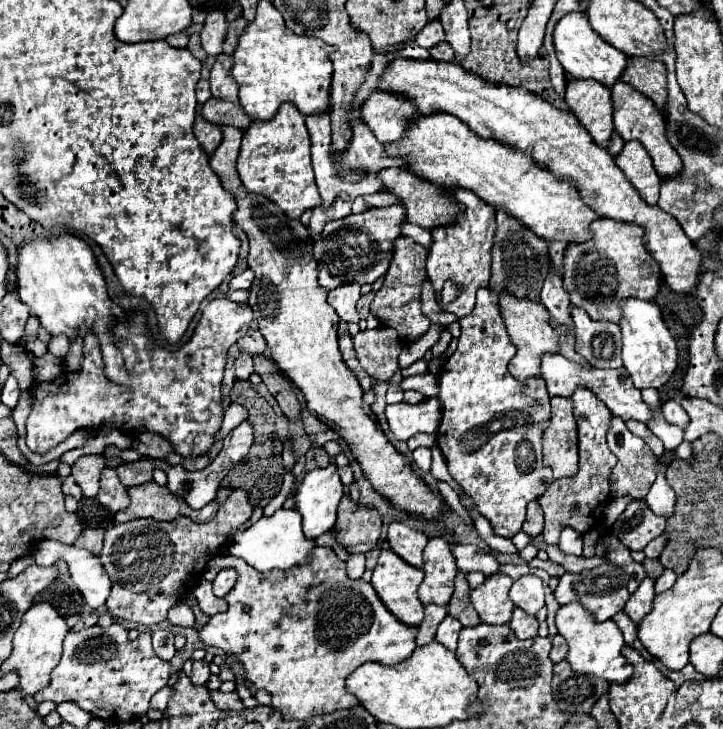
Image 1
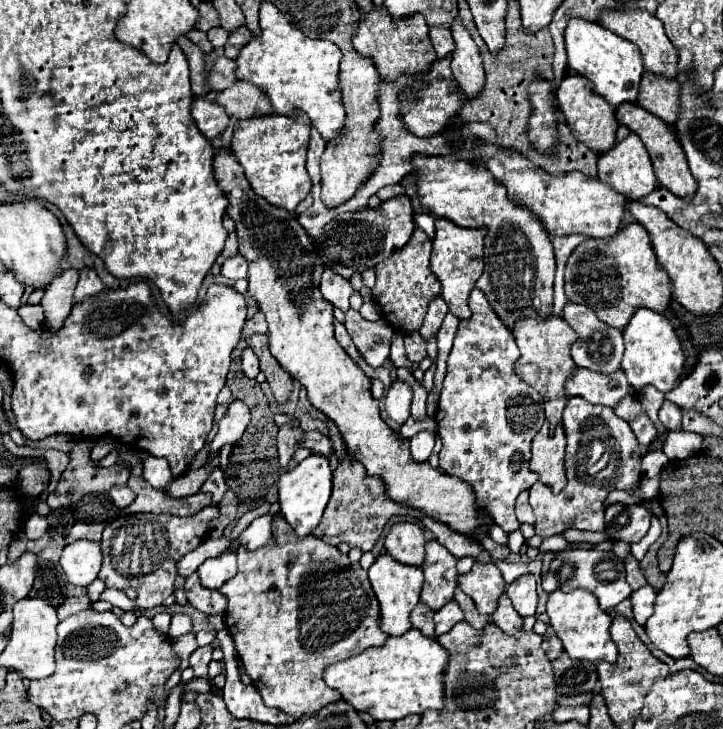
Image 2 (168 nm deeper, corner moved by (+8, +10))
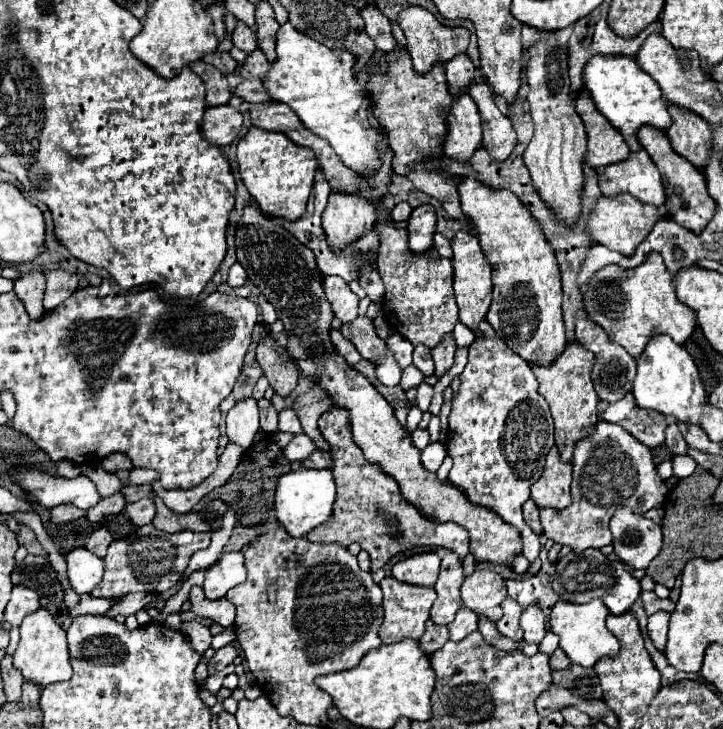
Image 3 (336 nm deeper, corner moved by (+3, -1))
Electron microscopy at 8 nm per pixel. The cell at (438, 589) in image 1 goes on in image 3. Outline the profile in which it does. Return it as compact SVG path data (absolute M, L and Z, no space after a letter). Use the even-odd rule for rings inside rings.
M449 551L441 561L441 573L435 583L437 601L431 609L433 623L447 625L455 619L455 611L463 605L461 595L459 595L463 579L465 579L465 575L463 575L461 559L453 551Z

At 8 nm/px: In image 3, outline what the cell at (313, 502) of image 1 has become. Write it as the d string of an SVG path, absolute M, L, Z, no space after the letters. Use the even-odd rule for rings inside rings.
M299 467L279 477L275 491L275 517L291 537L305 537L313 527L325 523L335 503L335 483L329 469Z

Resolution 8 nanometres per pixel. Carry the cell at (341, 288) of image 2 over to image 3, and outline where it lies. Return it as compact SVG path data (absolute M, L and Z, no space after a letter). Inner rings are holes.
M337 277L323 279L323 289L335 317L339 317L343 323L349 323L357 317L359 297L349 289L349 285L343 279L337 279Z

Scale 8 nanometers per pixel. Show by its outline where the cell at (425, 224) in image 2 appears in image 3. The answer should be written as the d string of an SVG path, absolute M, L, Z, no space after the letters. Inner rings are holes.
M435 233L435 249L437 249L437 253L439 253L441 257L447 257L447 259L453 257L451 243L449 243L449 239L445 239L441 233Z

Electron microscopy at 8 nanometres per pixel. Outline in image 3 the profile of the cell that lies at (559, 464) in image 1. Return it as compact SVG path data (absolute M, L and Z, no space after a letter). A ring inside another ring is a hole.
M553 447L547 455L547 465L543 477L531 487L531 499L539 509L565 509L571 505L571 463L561 461L557 447Z

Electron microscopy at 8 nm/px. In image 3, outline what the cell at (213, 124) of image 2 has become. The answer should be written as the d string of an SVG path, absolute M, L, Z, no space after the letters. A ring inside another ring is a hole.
M231 105L209 107L203 117L205 137L209 137L209 141L213 141L219 147L229 145L239 135L241 125L243 115L239 109L233 109Z

